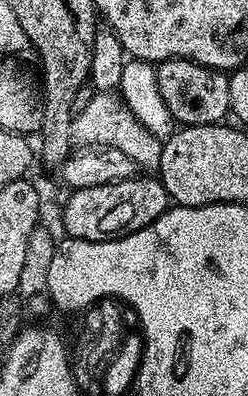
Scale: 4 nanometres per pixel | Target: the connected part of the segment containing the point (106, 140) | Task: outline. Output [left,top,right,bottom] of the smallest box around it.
[71,92,163,171]

